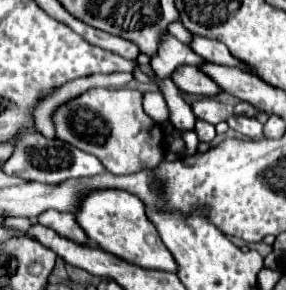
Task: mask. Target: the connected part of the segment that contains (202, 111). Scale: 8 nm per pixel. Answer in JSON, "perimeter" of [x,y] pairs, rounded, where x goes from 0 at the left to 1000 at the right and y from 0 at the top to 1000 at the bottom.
{"perimeter":[[[713,338],[685,359],[671,359],[678,372],[678,393],[685,407],[706,407],[734,428],[762,428],[762,421],[783,421],[797,414],[804,400],[888,400],[895,414],[909,414],[916,428],[937,414],[937,400],[923,386],[895,386],[881,366],[867,366],[860,352],[832,352],[825,366],[797,366],[797,359],[776,359],[762,345],[734,345],[734,338]]]}

